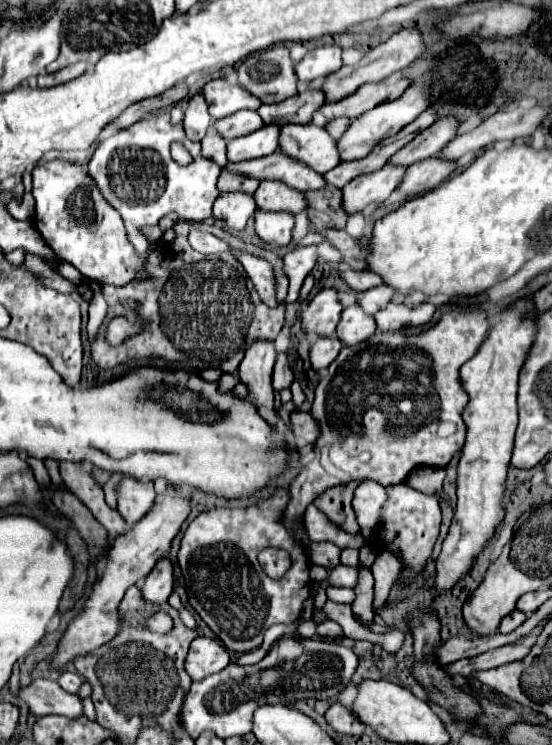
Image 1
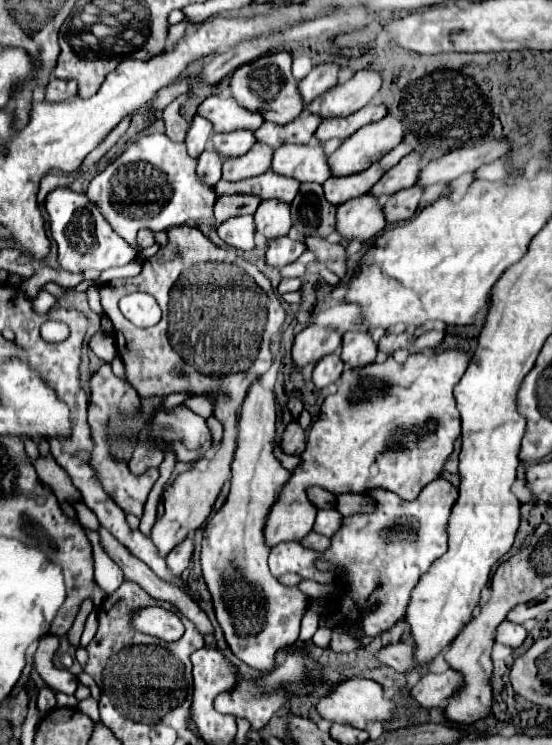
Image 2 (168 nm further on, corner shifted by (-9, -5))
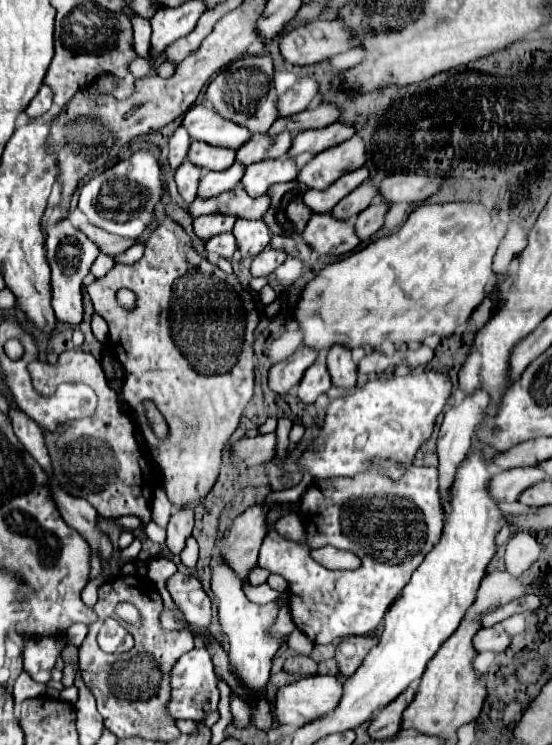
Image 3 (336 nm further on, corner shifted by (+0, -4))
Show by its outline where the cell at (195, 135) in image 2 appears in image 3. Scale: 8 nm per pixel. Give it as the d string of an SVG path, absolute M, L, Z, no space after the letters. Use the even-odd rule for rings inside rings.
M179 126L175 130L175 134L171 136L171 140L169 140L169 154L167 154L169 164L171 164L173 170L177 170L179 164L187 158L189 146L191 146L191 136L183 126Z

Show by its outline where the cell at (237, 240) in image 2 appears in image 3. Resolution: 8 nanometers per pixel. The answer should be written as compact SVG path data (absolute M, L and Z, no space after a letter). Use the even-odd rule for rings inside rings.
M223 232L223 234L215 234L213 238L207 240L205 244L205 250L209 254L215 254L215 256L223 256L227 260L233 258L235 250L237 250L237 240L233 236L233 232Z

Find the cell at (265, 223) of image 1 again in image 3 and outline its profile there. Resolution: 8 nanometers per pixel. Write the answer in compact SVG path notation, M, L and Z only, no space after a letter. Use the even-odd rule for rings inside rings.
M265 248L261 254L257 254L251 262L251 274L253 276L267 276L271 274L279 264L283 264L287 254L283 250L273 250Z

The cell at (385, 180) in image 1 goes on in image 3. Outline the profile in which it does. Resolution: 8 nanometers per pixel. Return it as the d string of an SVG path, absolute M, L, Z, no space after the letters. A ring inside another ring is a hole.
M331 212L313 214L307 222L303 238L315 252L331 256L345 256L353 252L361 242L353 224L335 218Z

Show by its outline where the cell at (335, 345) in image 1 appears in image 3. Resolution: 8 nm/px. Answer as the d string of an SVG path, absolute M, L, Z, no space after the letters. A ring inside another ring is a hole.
M313 364L305 370L305 374L299 382L297 394L305 404L311 404L311 402L315 402L315 398L319 394L325 394L329 388L331 388L331 376L329 376L327 366L325 364Z

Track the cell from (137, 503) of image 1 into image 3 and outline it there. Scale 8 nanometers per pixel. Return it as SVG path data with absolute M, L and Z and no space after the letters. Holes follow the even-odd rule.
M71 350L61 354L57 366L45 362L33 362L33 366L29 366L33 386L35 390L41 390L41 394L53 394L61 382L83 382L91 386L99 398L97 410L91 418L67 422L57 434L45 434L55 476L69 494L89 500L103 518L133 514L147 524L151 520L153 490L141 472L145 456L135 438L133 422L123 414L117 394L107 386L99 362L93 356L87 358L83 354L85 352Z

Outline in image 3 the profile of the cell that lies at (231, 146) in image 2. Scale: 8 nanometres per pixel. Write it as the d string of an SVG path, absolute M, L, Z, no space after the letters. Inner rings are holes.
M191 142L187 158L205 170L225 170L235 162L235 154L237 152L233 148L211 146L205 142Z

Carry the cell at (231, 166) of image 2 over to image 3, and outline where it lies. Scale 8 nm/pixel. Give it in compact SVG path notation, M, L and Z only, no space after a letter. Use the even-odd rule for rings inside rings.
M233 162L233 166L229 170L205 172L201 178L201 184L199 184L199 196L211 198L221 192L227 192L241 182L243 174L245 174L245 166L241 162Z

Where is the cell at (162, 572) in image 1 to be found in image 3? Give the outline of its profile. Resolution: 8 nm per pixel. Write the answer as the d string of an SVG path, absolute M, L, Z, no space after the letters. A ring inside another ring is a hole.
M173 510L171 520L167 524L167 550L173 556L179 556L181 550L185 548L187 538L191 536L193 530L193 510Z

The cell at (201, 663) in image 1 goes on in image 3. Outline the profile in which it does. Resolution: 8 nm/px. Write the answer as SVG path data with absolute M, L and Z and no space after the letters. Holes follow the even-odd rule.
M205 646L193 648L189 654L183 654L177 660L177 666L173 666L171 674L171 702L169 702L169 714L175 720L195 720L201 722L205 716L213 710L217 710L219 704L219 686L217 686L217 676L213 672L213 662Z

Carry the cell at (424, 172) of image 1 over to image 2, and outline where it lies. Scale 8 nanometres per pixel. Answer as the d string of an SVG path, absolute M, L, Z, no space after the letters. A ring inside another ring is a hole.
M418 185L394 193L382 205L384 219L388 223L400 223L400 221L410 219L414 215L414 211L416 211L418 203L420 203L420 197L422 197L422 187L418 187Z

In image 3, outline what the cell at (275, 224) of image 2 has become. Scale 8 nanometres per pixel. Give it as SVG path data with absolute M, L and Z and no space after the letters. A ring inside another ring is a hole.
M239 218L235 222L233 234L237 238L237 246L243 260L251 260L259 252L263 252L271 242L271 232L263 220Z

